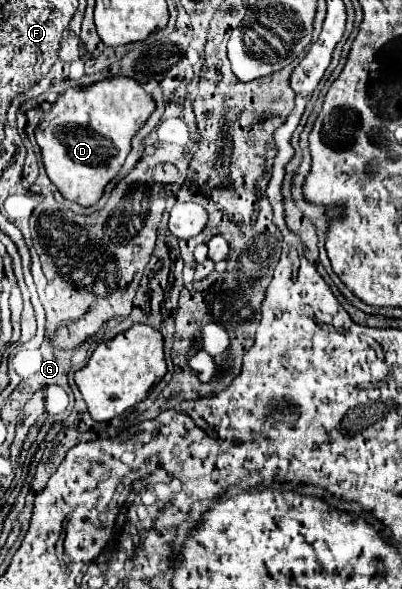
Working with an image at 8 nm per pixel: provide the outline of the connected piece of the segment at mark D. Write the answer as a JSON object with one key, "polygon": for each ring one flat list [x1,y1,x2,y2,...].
{"polygon":[[127,76,107,78,85,88,69,88,59,94,35,128,35,140,41,148,45,172,63,198,93,206,103,196,107,182,121,170,131,150,131,138,153,110,151,94]]}

